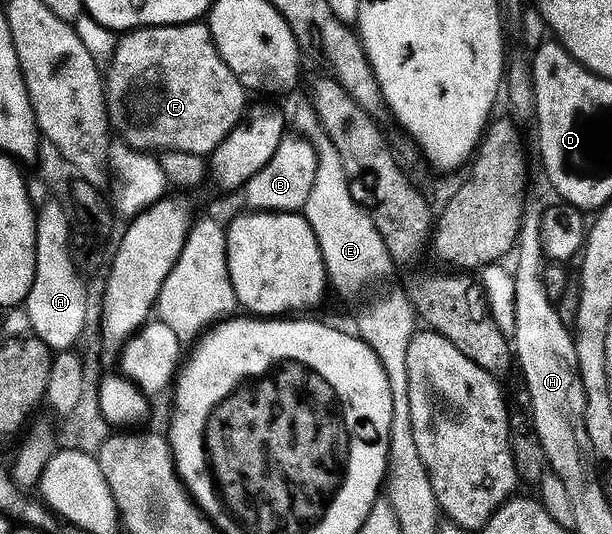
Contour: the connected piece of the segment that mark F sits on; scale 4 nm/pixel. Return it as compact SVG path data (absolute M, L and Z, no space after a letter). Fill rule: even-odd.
M207 22L172 23L169 27L138 27L121 34L119 39L120 44L115 44L113 59L108 65L106 78L104 79L104 101L108 108L109 124L120 123L120 127L124 127L124 131L128 131L128 139L132 139L129 144L130 147L134 143L144 143L141 151L149 153L173 151L172 143L176 143L176 151L179 151L181 147L192 147L190 153L205 157L211 156L212 152L216 150L216 146L227 137L229 131L235 129L241 120L245 118L244 95L246 96L246 88L238 81L238 77L234 77L234 73L230 73L230 65L226 65L226 61L222 61L222 57L212 40ZM152 143L160 143L160 146L155 150Z

